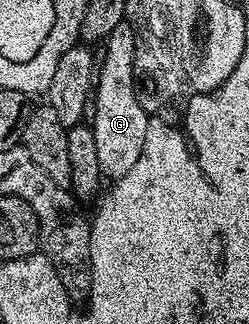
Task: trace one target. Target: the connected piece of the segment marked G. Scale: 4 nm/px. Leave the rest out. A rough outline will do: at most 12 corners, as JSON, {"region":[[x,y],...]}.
{"region":[[136,30],[104,39],[90,125],[101,175],[126,176],[150,115],[136,81]]}

